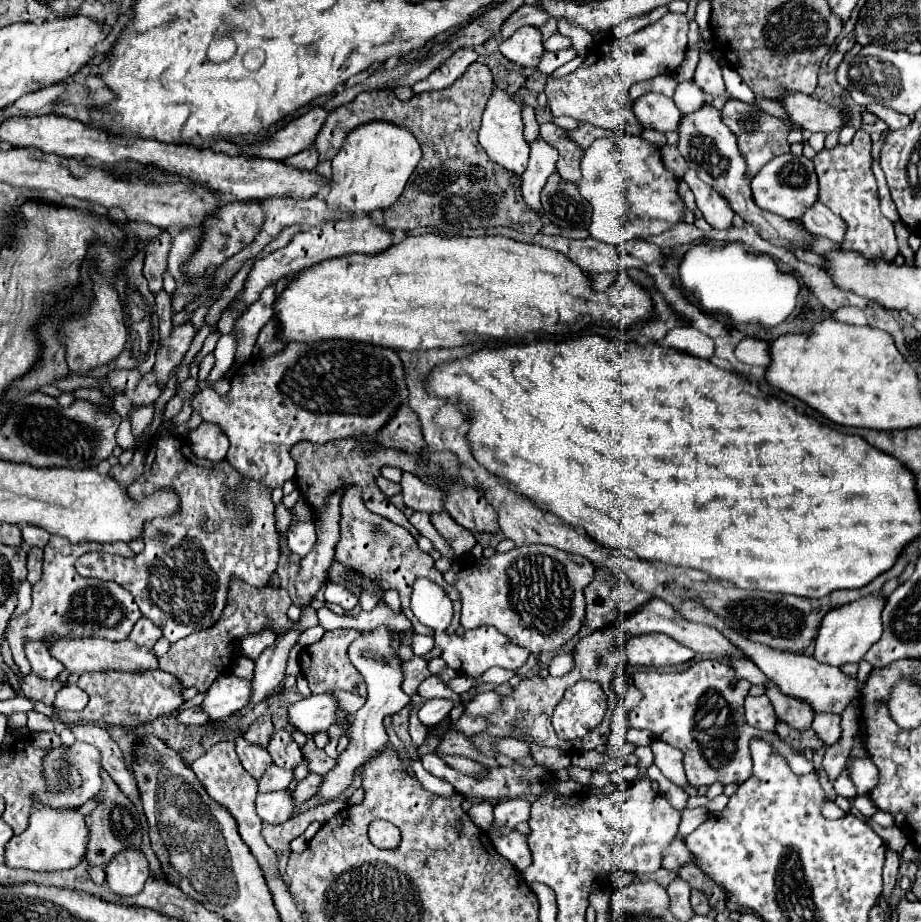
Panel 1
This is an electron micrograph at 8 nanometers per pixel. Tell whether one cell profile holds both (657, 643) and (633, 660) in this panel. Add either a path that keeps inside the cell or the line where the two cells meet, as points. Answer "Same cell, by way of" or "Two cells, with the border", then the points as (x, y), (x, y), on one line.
Same cell, by way of (649, 644)

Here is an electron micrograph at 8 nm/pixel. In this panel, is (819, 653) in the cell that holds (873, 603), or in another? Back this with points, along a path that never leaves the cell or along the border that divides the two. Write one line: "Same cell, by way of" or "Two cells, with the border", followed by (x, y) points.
Same cell, by way of (859, 629), (823, 648)

